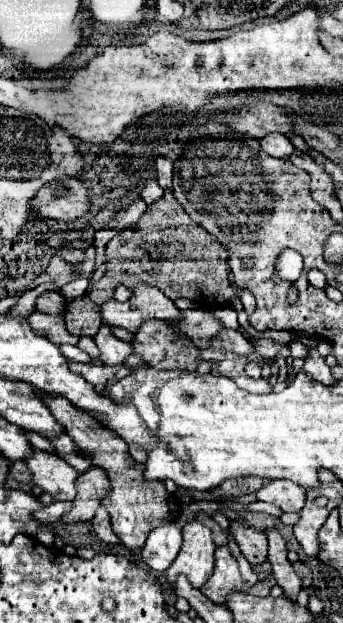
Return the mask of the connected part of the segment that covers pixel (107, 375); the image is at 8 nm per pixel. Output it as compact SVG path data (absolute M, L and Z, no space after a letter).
M69 360L69 366L71 366L71 372L81 374L93 386L115 384L115 382L119 382L119 378L125 378L131 372L123 364L117 364L117 366L93 366L93 364L81 364L81 362L75 362L75 360Z

